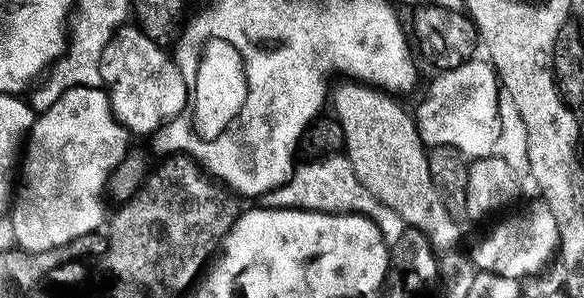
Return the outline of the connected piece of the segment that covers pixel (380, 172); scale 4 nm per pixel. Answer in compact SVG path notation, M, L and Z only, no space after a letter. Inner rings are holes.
M338 83L334 89L334 114L344 146L344 155L352 163L352 171L356 171L356 179L372 191L384 207L392 207L396 215L400 215L403 226L409 227L415 233L422 233L431 246L438 251L453 250L458 244L458 224L450 212L440 203L440 195L436 195L436 187L432 187L432 175L428 175L428 149L423 145L415 118L410 117L397 105L393 96L379 91L377 88L361 83Z

